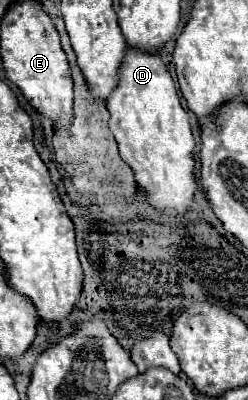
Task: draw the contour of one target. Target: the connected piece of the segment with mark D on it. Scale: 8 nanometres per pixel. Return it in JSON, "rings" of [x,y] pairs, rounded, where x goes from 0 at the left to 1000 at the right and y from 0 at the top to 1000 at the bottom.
{"rings":[[[520,118],[472,188],[480,208],[431,248],[431,273],[448,283],[440,323],[480,358],[488,398],[520,408],[552,463],[593,478],[617,518],[722,538],[770,518],[794,458],[778,438],[786,353],[706,203],[641,138],[569,138],[569,128],[520,128]]]}

